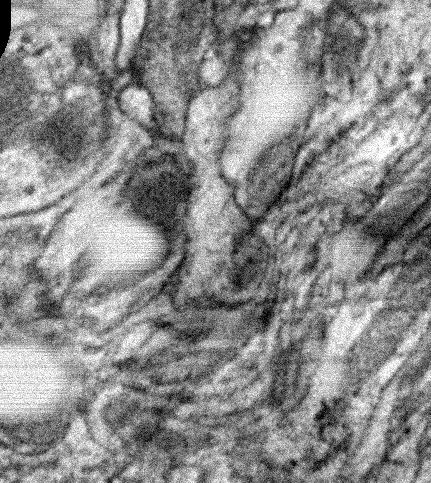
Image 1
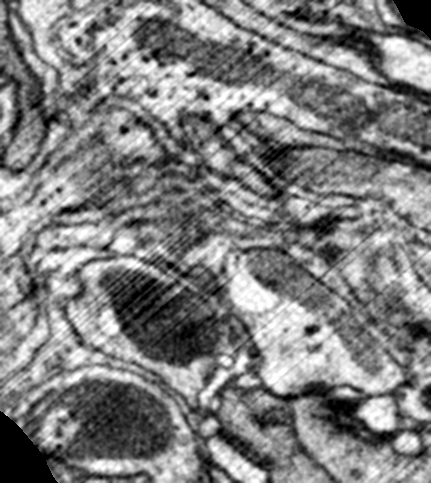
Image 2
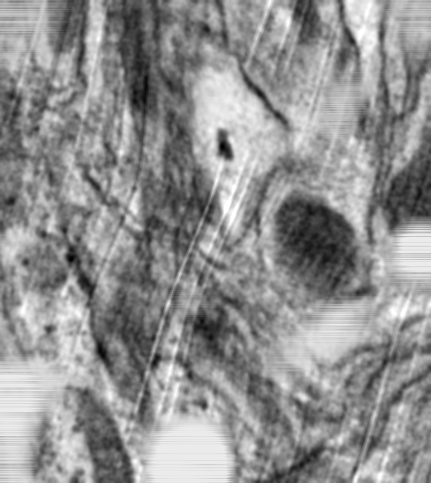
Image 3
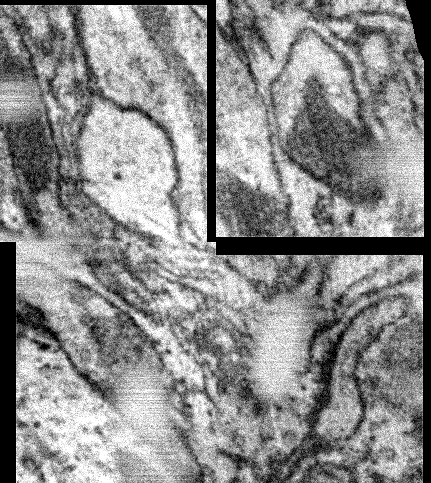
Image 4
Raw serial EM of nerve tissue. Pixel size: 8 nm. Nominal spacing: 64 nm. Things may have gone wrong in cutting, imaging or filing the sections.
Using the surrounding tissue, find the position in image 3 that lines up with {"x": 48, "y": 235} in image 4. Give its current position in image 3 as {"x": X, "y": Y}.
{"x": 157, "y": 189}

